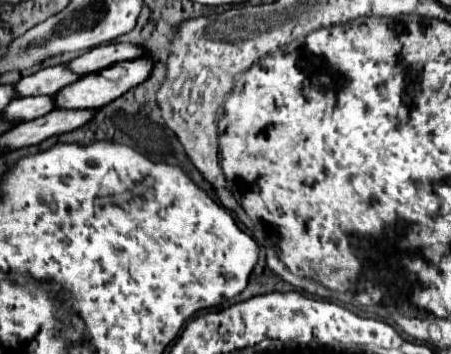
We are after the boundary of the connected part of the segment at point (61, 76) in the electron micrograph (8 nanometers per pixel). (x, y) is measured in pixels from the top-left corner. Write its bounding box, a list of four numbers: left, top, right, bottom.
[16,64,82,98]

